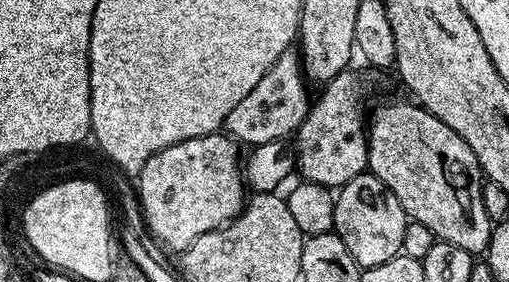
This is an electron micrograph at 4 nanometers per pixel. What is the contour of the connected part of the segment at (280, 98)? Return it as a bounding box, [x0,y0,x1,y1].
[223,50,310,146]

